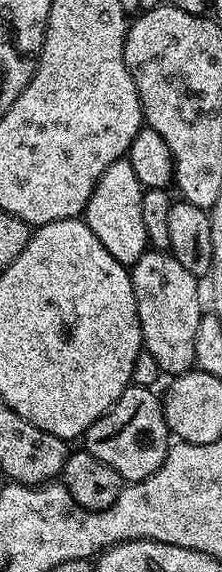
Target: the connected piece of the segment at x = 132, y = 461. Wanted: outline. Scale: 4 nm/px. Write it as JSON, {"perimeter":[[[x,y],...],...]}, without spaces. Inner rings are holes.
{"perimeter":[[[132,385],[107,413],[103,413],[103,417],[99,417],[99,421],[95,421],[95,425],[85,430],[83,436],[84,450],[89,451],[91,457],[99,457],[103,465],[111,465],[126,484],[151,477],[151,473],[163,465],[170,446],[171,436],[162,396],[156,390]]]}

